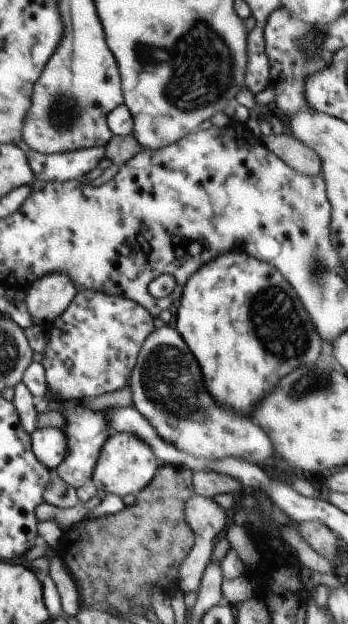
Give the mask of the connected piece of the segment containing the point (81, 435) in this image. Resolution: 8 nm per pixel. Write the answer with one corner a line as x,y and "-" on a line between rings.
62,399
60,403
63,406
61,413
65,418
65,425
60,429
68,438
68,456
57,466
56,472
66,484
77,489
92,480
98,457
106,440
110,438
112,430
110,430
107,412
104,410
91,410
84,405
86,400
71,401
70,399

